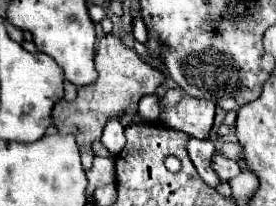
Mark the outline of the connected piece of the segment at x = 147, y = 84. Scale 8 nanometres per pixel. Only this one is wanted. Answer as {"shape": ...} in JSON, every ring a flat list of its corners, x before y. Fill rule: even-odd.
{"shape":[[108,33,100,39,96,49,96,71,98,79,86,87,78,87,76,101,58,101,54,107,54,125,60,133,72,133,76,137,84,169,92,167,94,153,90,149,90,143,94,139,100,139,104,125,110,119,120,119,124,113,136,113,138,101,144,95,156,93,156,89,164,83,162,71,154,69,134,49,126,47,122,35,118,33]]}

